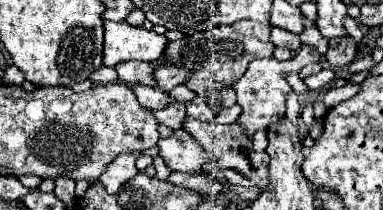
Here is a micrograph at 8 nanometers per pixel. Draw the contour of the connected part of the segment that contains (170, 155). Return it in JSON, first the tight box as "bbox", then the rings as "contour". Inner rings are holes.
{"bbox":[157,130,211,174],"contour":[[[175,130],[169,138],[161,138],[157,146],[161,148],[159,156],[165,160],[169,170],[195,174],[211,160],[203,146],[185,130]]]}

